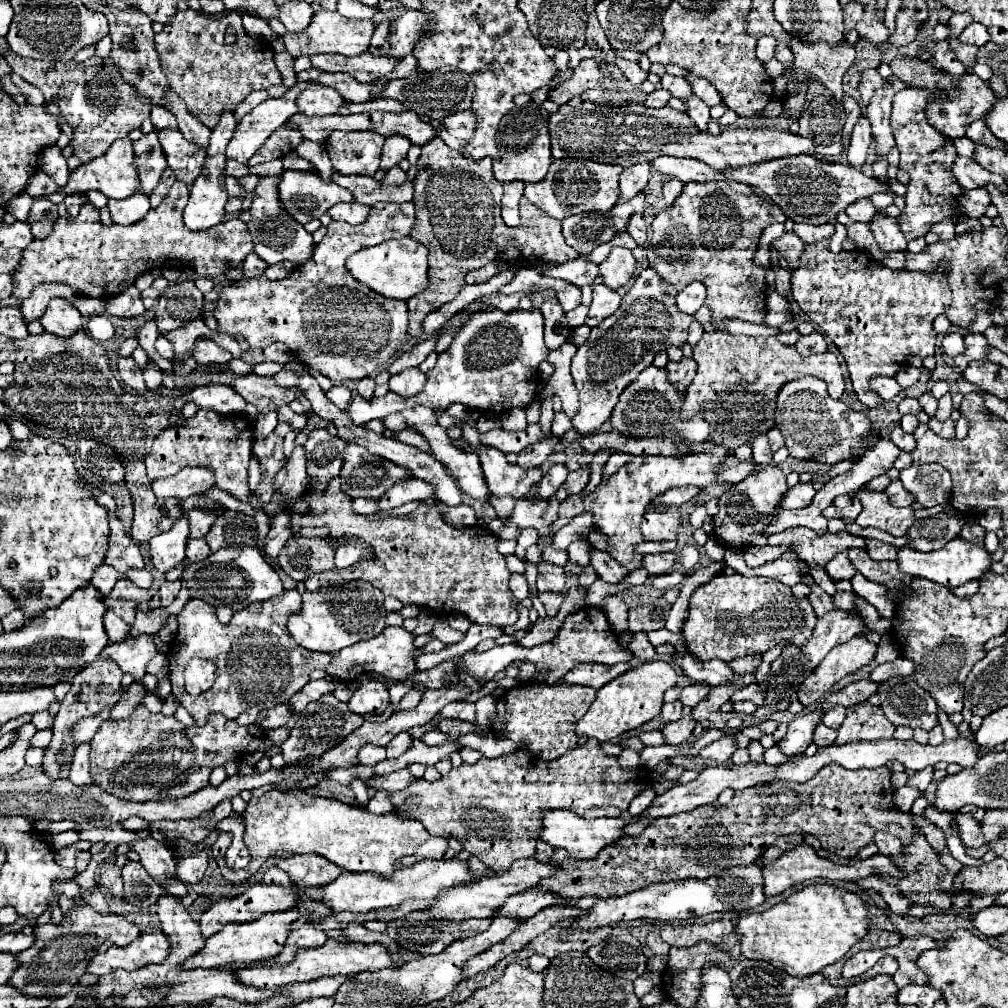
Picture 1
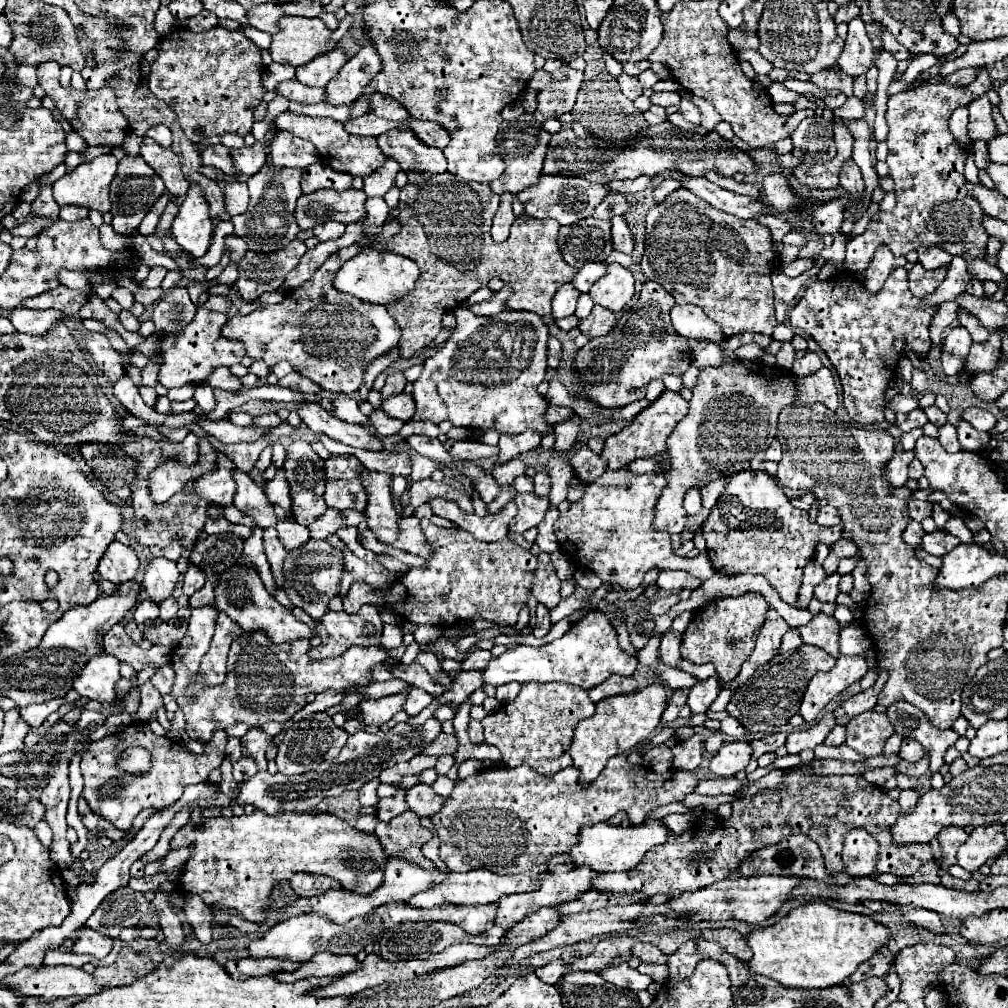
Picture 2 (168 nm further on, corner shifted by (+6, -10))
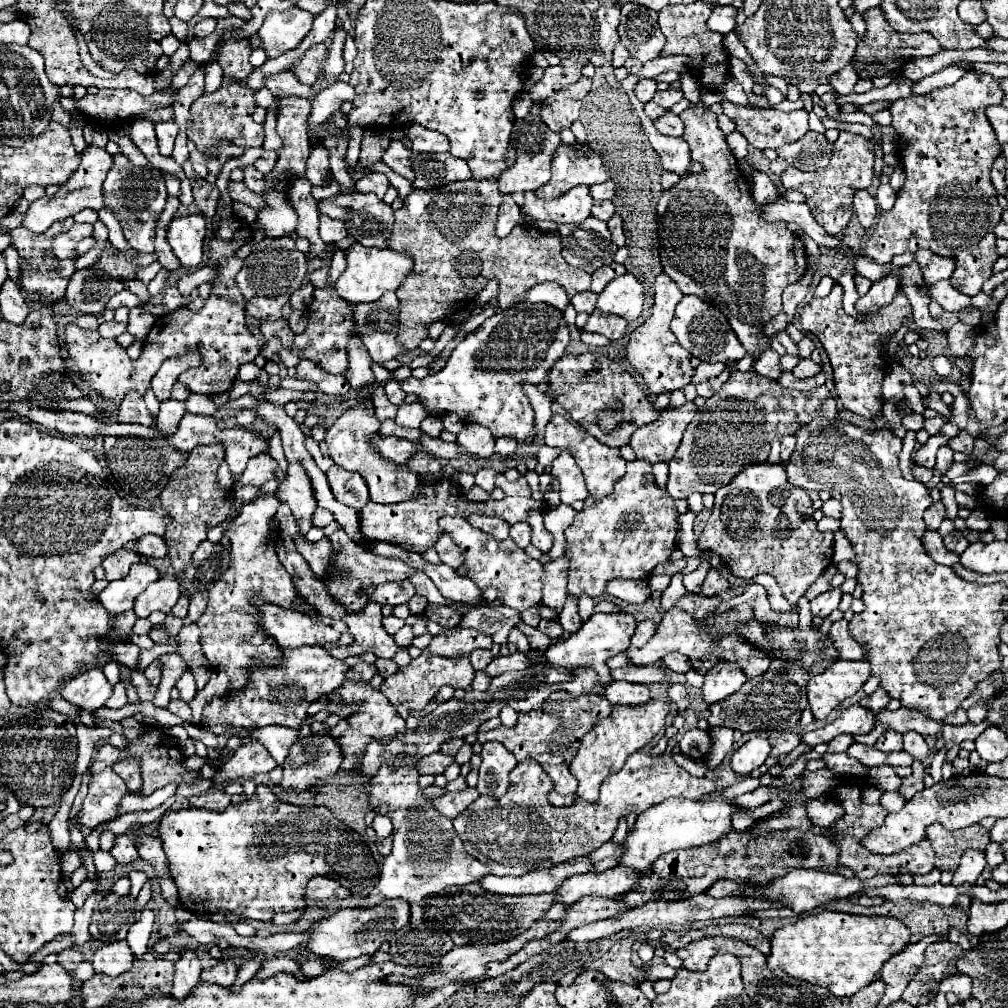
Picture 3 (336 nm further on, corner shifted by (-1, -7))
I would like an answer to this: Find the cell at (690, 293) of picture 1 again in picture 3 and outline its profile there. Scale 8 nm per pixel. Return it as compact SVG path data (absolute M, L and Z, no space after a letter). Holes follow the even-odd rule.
M683 296L683 300L675 308L675 316L671 322L671 330L677 336L679 344L689 350L691 356L699 358L701 362L737 362L741 360L747 352L737 340L733 328L729 326L729 320L723 316L723 312L709 304L707 300L701 300L697 296Z

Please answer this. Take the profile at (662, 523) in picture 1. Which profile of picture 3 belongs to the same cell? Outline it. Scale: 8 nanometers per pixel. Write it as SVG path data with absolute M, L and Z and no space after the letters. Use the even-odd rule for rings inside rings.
M733 372L721 390L707 398L705 410L699 410L687 426L679 450L669 462L667 492L673 498L687 498L691 492L714 494L717 488L729 484L741 468L765 462L773 438L797 434L801 426L815 418L833 420L835 416L837 404L827 386L813 392L791 392L755 372Z

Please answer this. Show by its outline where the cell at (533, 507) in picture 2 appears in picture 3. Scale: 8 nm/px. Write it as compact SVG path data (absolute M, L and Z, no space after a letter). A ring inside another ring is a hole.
M519 522L511 526L511 538L519 548L527 548L531 544L531 526L527 522Z

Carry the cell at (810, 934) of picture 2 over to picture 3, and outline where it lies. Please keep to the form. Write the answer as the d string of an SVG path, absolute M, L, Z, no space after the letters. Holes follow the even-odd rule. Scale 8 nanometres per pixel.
M823 910L819 914L797 920L797 924L789 924L777 930L771 940L771 954L767 958L767 966L771 970L781 968L789 976L807 980L809 984L825 986L835 996L851 996L877 978L883 964L909 944L909 936L911 936L909 928L901 920L891 918L891 916L887 918L885 916L853 916L853 914Z

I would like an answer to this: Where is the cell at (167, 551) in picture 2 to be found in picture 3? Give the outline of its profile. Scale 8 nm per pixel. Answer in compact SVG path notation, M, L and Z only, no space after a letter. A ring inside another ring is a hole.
M141 536L137 540L137 554L143 558L163 558L167 556L167 544L159 536Z

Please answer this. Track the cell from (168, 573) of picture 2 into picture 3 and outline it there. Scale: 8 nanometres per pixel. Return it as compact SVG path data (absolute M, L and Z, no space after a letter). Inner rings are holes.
M161 576L161 580L149 584L149 588L135 598L133 612L137 614L137 618L147 618L155 610L169 614L179 596L181 592L175 576Z

